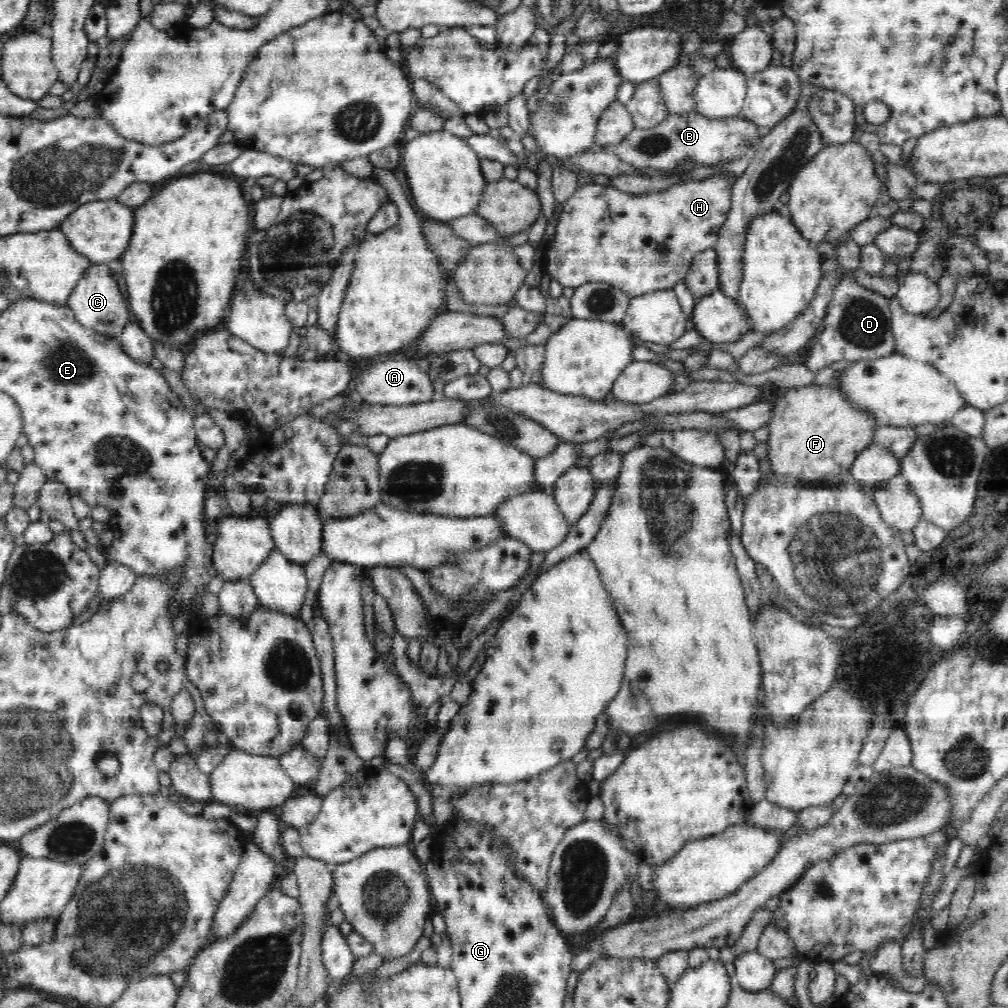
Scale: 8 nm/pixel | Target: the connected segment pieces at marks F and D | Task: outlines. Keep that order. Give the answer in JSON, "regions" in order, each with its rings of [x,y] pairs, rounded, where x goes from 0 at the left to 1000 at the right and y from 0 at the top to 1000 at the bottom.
{"regions":[[[[805,380],[782,386],[770,398],[762,424],[762,454],[769,473],[786,473],[788,477],[815,483],[828,480],[851,450],[868,438],[867,427],[871,423],[865,410],[845,402],[830,382]]],[[[840,271],[834,274],[826,287],[825,300],[819,305],[817,327],[808,339],[803,354],[798,357],[805,369],[812,369],[831,357],[839,356],[848,360],[889,351],[882,297],[867,288],[857,286]]]]}

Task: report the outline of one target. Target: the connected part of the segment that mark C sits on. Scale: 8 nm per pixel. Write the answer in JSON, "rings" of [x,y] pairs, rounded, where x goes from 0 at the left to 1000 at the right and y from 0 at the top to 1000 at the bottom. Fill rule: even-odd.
{"rings":[[[103,262],[91,263],[86,268],[83,276],[80,276],[75,286],[71,288],[66,304],[70,306],[79,322],[97,329],[100,333],[117,335],[124,323],[132,319],[127,313],[126,301],[119,291],[117,281],[109,272],[109,267]]]}

